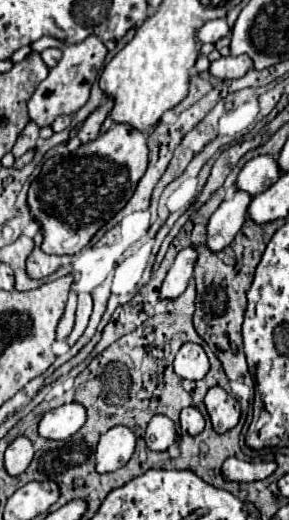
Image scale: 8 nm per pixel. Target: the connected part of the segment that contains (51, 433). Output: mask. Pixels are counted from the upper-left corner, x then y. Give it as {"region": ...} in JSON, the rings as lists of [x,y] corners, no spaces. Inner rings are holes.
{"region":[[[79,402],[63,404],[55,410],[49,410],[41,424],[39,424],[39,436],[49,440],[65,440],[71,438],[87,420],[85,408]]]}

